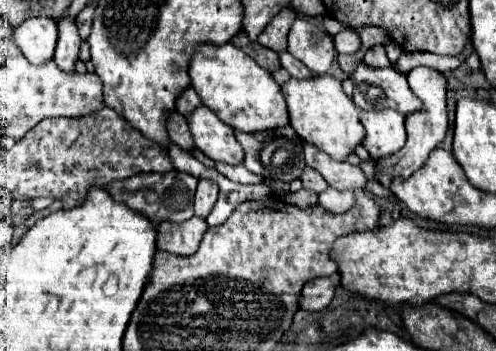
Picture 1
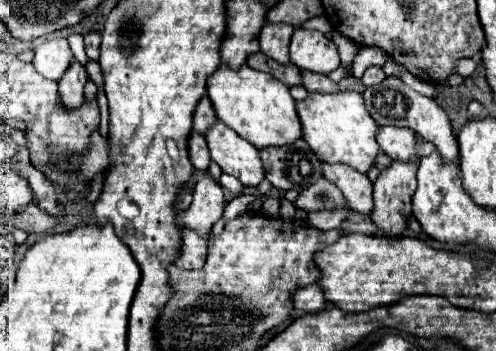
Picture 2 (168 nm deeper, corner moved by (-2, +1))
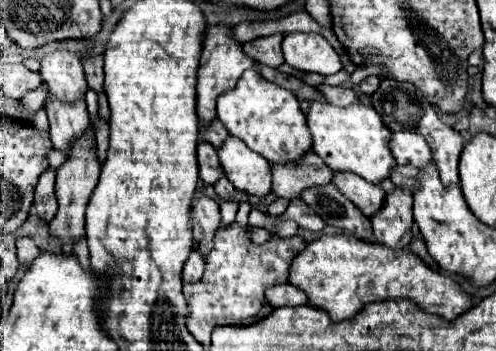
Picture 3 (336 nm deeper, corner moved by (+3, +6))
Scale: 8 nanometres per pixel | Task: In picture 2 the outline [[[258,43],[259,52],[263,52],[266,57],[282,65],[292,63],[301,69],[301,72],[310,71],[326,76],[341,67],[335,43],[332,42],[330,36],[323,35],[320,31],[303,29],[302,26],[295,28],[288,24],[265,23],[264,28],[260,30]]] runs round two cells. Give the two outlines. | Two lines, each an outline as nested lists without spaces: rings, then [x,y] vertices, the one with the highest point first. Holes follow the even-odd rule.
[[[265,23],[258,36],[259,52],[277,63],[286,65],[289,62],[289,46],[294,28],[288,24]]]
[[[294,28],[289,46],[289,63],[298,69],[324,76],[341,67],[338,49],[330,36],[320,31]]]

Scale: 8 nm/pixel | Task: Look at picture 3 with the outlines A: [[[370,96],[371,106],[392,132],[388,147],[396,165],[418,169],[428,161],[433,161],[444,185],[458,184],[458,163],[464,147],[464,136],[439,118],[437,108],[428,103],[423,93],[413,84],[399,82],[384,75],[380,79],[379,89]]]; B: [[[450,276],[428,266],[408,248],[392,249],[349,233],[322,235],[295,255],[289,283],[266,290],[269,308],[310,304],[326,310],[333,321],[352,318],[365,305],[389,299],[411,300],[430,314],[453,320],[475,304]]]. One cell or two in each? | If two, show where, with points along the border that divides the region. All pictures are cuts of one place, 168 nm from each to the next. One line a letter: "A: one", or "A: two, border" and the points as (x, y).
A: two, border (392, 132), (398, 130), (416, 131), (428, 145), (432, 160)
B: two, border (289, 283), (299, 287), (309, 302)

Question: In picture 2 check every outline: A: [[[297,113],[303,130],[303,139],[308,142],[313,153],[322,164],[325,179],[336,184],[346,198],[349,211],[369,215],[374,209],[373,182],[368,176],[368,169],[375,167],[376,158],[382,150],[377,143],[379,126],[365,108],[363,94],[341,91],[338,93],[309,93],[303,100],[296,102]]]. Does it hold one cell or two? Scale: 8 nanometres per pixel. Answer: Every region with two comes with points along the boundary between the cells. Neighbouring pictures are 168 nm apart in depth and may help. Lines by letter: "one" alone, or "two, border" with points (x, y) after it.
A: two, border (323, 163), (339, 162), (347, 164), (365, 174)

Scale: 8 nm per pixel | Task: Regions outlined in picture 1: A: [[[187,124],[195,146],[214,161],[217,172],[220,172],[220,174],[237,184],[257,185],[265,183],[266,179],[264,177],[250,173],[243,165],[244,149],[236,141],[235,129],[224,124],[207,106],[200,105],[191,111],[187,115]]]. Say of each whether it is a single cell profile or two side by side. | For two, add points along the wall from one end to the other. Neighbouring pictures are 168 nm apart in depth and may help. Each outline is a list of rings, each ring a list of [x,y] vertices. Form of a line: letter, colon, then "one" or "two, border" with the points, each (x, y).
A: two, border (214, 161), (228, 163), (242, 164)

